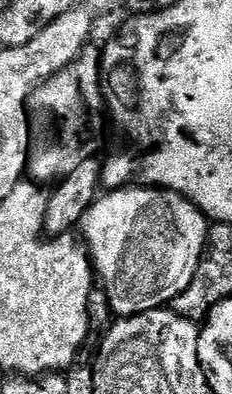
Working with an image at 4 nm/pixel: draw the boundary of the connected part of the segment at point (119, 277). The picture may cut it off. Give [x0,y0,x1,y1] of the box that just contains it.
[79,184,210,318]

